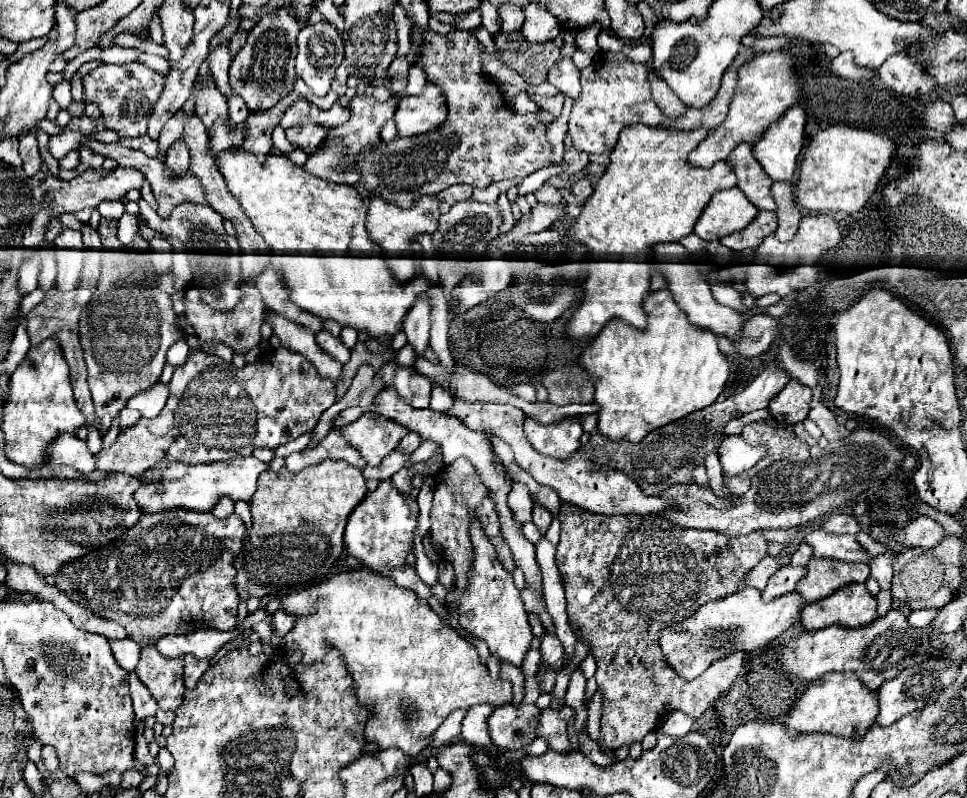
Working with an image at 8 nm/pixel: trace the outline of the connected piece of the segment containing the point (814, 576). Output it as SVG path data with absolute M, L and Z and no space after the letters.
M812 557L808 561L808 573L798 581L796 593L804 603L814 603L836 589L850 583L864 583L870 577L870 567L866 563L842 563L834 559Z

